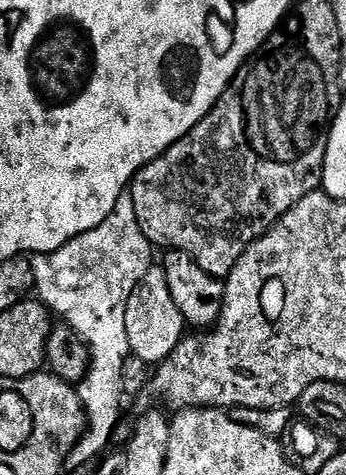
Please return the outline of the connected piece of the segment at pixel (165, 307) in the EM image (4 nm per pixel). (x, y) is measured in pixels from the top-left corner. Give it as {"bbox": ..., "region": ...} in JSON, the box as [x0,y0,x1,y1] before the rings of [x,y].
{"bbox":[125,264,185,364],"region":[[[153,264],[145,276],[137,284],[133,296],[129,296],[129,304],[125,308],[125,332],[129,335],[129,348],[132,354],[140,357],[148,364],[163,362],[175,351],[177,344],[185,337],[185,323],[177,304],[173,304],[173,292],[169,292],[169,280],[165,280],[162,265]]]}

